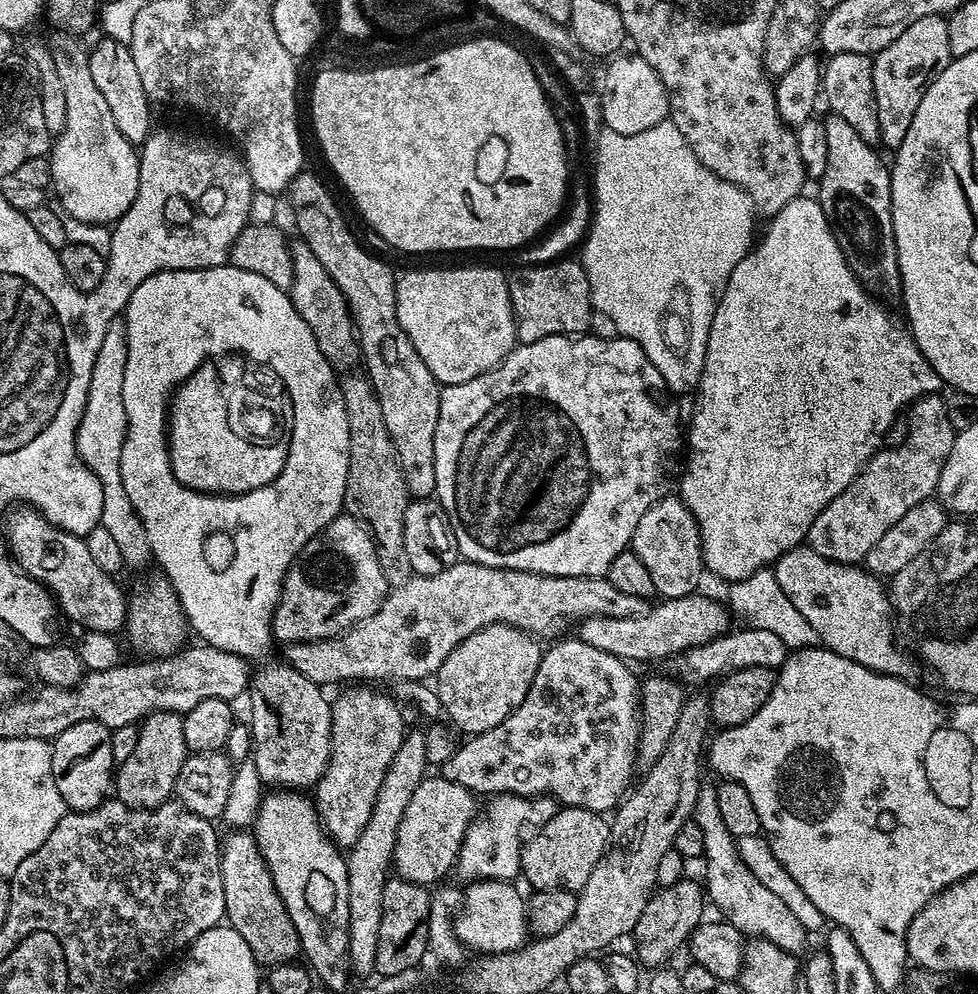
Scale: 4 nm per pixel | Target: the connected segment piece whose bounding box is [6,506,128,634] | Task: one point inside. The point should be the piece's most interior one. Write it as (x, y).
(60, 561)

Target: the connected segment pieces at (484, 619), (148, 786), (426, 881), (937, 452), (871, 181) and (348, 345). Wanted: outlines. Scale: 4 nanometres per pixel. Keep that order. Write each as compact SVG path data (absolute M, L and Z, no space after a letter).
M458 562L454 566L442 570L442 574L430 574L429 576L413 575L411 580L389 591L388 596L384 599L382 606L377 612L370 614L370 618L366 618L360 624L355 624L353 628L348 629L347 632L341 632L340 635L331 636L325 640L307 640L301 644L287 645L286 652L288 652L288 656L286 656L286 660L293 668L297 668L302 675L306 678L310 678L310 682L314 682L321 686L340 684L343 680L352 680L348 682L376 682L372 680L388 680L388 682L400 680L427 681L429 678L435 677L437 670L442 666L442 662L446 662L444 652L451 654L462 641L466 638L470 638L470 634L474 634L478 630L482 630L491 624L512 624L516 628L521 628L523 632L532 633L532 635L537 638L545 638L544 636L556 638L563 633L560 631L562 631L567 624L573 623L572 625L575 625L577 622L590 618L591 616L634 618L648 611L649 607L649 601L638 598L634 594L625 594L623 590L618 590L618 586L614 586L604 576L539 576L536 572L523 572L522 570L510 570L509 568L491 568L490 566L482 566L481 564Z
M151 712L139 725L134 754L126 758L114 772L114 796L131 808L156 808L173 799L178 770L189 756L184 733L184 717L179 712Z
M429 774L414 790L406 814L398 826L398 838L392 851L394 872L399 879L415 884L436 886L456 867L460 847L463 844L467 828L477 819L477 797L468 788L445 780L443 775Z
M940 394L923 396L911 405L907 416L908 433L904 441L897 448L884 446L875 452L854 482L850 482L850 486L846 486L846 490L842 490L842 494L838 494L838 498L818 514L818 518L814 518L806 544L822 554L822 558L843 564L860 564L870 550L878 546L878 538L882 538L882 534L886 534L886 530L890 530L906 510L914 510L914 506L935 493L957 431L950 424L944 397Z
M828 114L822 123L826 130L826 170L818 178L820 193L818 199L826 218L832 227L834 238L857 280L874 296L900 296L900 267L894 242L894 222L892 221L892 174L889 165L858 135L858 130L850 122Z
M296 242L291 245L290 249L293 260L293 284L290 289L292 305L296 307L298 314L302 314L322 354L333 366L352 364L355 360L357 363L361 359L360 346L352 311L348 308L348 300L344 297L344 292L338 290L334 278L328 276L327 270L322 266L322 262L318 262L310 246L306 246L303 242Z

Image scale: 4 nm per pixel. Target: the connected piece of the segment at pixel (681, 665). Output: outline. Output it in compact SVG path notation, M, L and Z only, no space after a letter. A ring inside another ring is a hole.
M741 627L742 630L727 632L702 646L692 647L683 653L680 658L671 661L673 673L679 674L681 681L686 684L690 682L715 681L738 669L748 669L750 666L762 666L773 670L785 662L788 657L788 649L781 638L775 637L770 630L758 630L757 628Z

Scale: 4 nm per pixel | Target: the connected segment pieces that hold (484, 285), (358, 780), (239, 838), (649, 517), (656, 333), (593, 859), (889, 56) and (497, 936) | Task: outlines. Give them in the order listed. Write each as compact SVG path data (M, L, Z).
M420 268L417 272L408 272L405 276L401 275L396 281L396 309L398 310L398 322L406 330L410 342L414 342L414 350L418 350L422 362L426 362L426 366L430 366L430 374L434 374L434 378L441 386L470 382L470 378L478 378L482 374L486 374L491 368L498 367L518 344L516 316L512 312L508 276L500 273L496 268Z
M372 686L349 688L352 689L342 693L332 704L332 754L324 777L314 786L320 823L344 850L351 849L362 830L366 830L386 770L406 735L401 705L387 691L375 692Z
M232 830L227 835L220 846L227 923L238 930L238 934L242 934L257 964L271 966L293 963L301 955L298 930L294 930L294 922L290 922L290 914L286 914L286 906L270 878L270 870L258 850L255 835L248 830Z
M679 495L664 496L654 506L650 506L650 510L646 510L646 514L642 514L642 518L638 522L638 530L634 530L632 535L630 550L634 554L638 554L638 558L642 558L642 562L650 574L650 579L654 581L657 593L665 600L693 595L699 589L696 587L699 586L700 579L706 576L702 542L700 541L700 527L694 514L690 514L690 510Z
M671 119L658 122L658 126L628 131L604 130L599 135L602 137L602 142L610 142L612 156L610 158L604 158L604 156L594 158L594 168L596 168L594 211L591 227L582 241L582 249L584 248L582 263L586 270L586 278L590 282L593 309L611 318L618 325L621 336L626 337L627 340L638 342L638 346L642 346L642 350L646 350L646 358L650 358L650 362L654 362L654 366L658 370L658 374L662 374L669 392L673 394L695 393L696 389L700 387L702 370L706 362L706 342L710 338L710 322L714 322L714 314L718 310L720 295L724 292L730 274L734 274L734 266L738 266L738 262L742 262L742 258L754 244L752 227L755 226L757 217L754 215L752 200L741 188L718 178L709 168L702 166L702 162L698 162L698 154L694 154L694 150L690 150L686 138L682 138L682 130L678 130L678 126L674 126Z
M561 807L552 818L525 843L521 850L520 871L533 889L542 892L575 892L586 886L586 878L606 855L610 844L610 824L601 813L585 808Z
M927 16L914 22L890 46L872 57L872 73L874 74L874 94L878 106L879 143L885 144L889 150L902 146L902 138L910 131L910 122L914 122L914 114L918 110L918 102L922 102L922 94L946 70L953 60L950 50L950 34L948 21L942 16Z
M481 878L467 885L462 896L462 914L455 917L456 937L464 941L465 949L476 951L476 954L491 954L494 952L513 952L523 948L530 940L530 925L525 893L516 889L515 883L506 880L490 880Z

